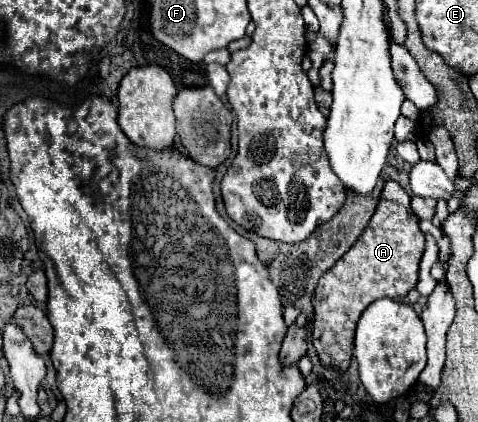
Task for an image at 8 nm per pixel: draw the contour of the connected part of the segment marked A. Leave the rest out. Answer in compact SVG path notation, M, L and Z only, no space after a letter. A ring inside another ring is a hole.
M386 182L376 214L364 234L328 272L324 272L314 290L312 344L324 366L334 366L342 372L348 370L356 322L368 304L384 296L404 302L406 294L418 282L418 264L424 252L424 242L426 238L418 228L418 218L410 210L410 196L398 182Z

